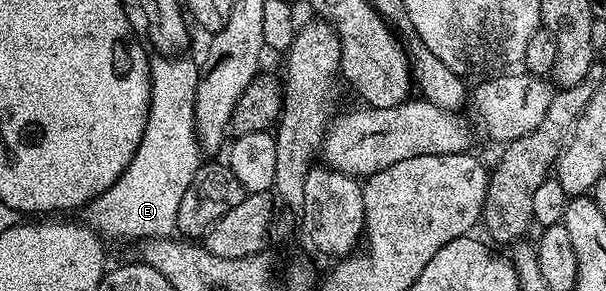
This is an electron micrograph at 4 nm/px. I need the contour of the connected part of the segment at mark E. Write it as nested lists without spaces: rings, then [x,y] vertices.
[[[157,55],[149,63],[149,82],[151,99],[149,100],[149,118],[143,131],[143,139],[131,159],[131,163],[119,175],[117,182],[100,197],[88,202],[93,209],[93,221],[87,226],[106,238],[118,237],[119,240],[140,243],[154,237],[173,237],[177,228],[179,204],[183,200],[183,191],[195,179],[203,164],[203,150],[197,142],[197,124],[193,118],[197,85],[201,81],[199,65],[188,61],[185,55]]]

